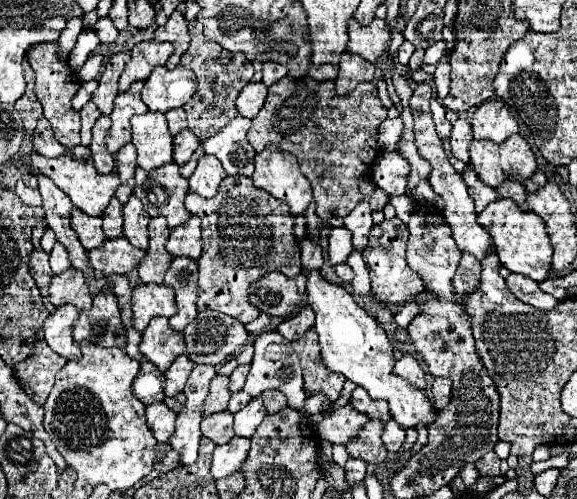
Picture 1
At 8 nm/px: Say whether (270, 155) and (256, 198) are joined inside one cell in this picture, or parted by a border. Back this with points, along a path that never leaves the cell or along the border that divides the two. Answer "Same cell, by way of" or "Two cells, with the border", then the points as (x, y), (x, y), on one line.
Two cells, with the border (251, 177), (256, 187), (264, 189), (272, 197), (287, 203), (290, 213), (295, 218)

